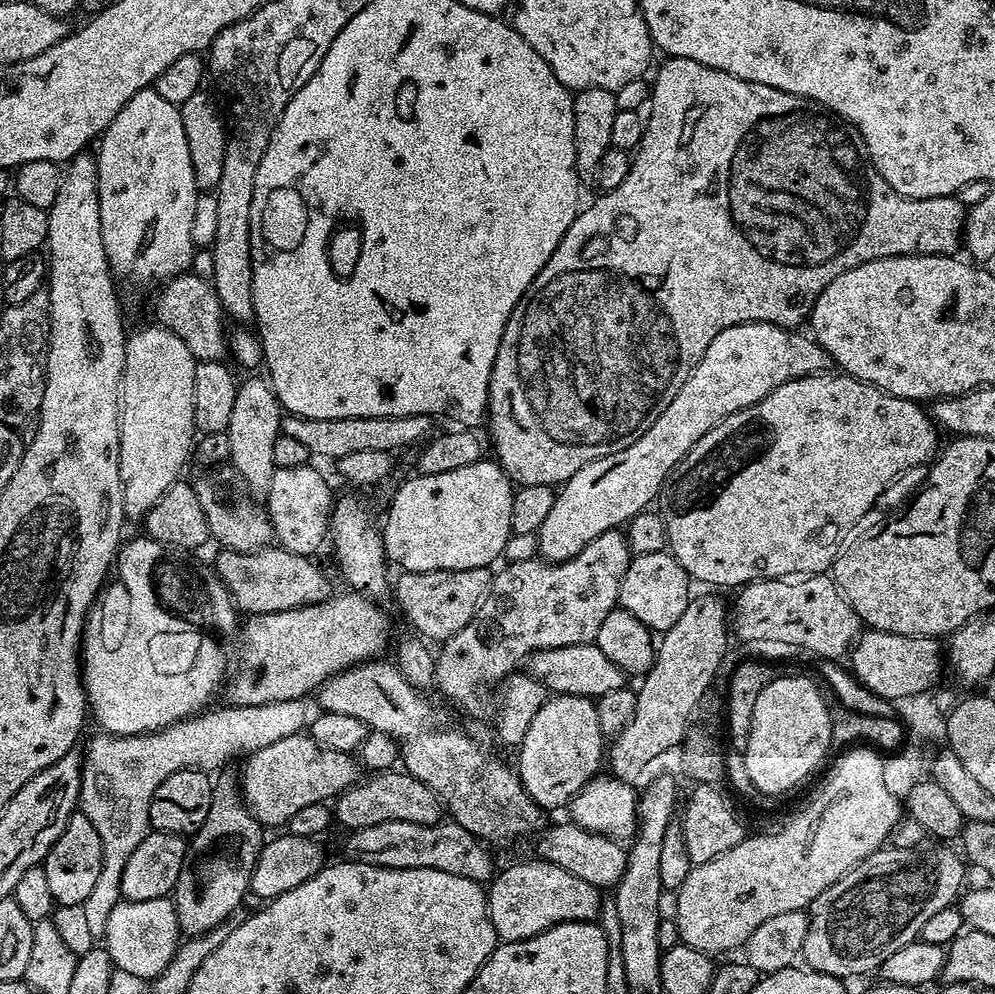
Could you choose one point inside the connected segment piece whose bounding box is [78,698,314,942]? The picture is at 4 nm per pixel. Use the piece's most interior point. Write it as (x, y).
(119, 776)

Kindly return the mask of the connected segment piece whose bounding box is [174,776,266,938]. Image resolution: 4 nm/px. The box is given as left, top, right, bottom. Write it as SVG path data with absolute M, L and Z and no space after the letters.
M224 776L215 781L210 802L210 814L206 814L206 822L190 840L190 851L187 853L181 873L178 876L174 891L174 903L181 933L185 937L201 936L219 924L228 924L235 914L236 907L247 897L252 884L254 866L260 857L260 849L266 843L265 829L252 817L252 811L242 795L241 785L232 776Z

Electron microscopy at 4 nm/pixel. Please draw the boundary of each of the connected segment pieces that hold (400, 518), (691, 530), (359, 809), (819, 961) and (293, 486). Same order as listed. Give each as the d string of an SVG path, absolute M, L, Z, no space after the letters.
M481 458L470 466L449 470L447 474L413 477L393 494L384 524L382 520L384 551L393 565L401 564L399 567L405 572L470 570L488 568L503 557L503 548L512 535L510 506L514 484L495 459Z
M847 374L828 375L799 376L787 380L782 386L766 394L766 398L762 398L754 406L730 414L722 423L710 429L664 479L658 497L658 511L666 526L667 551L687 570L693 581L701 580L704 584L713 584L716 587L713 589L716 590L724 590L720 588L736 590L752 583L753 580L803 578L827 573L840 549L845 547L849 539L847 536L859 526L860 519L875 506L876 499L887 490L888 483L895 476L900 476L903 472L918 467L919 464L927 465L937 455L941 433L938 431L936 421L925 409L924 412L920 409L923 407L917 401L892 396L873 384L855 380L853 376Z
M384 770L347 788L334 801L334 820L345 830L355 830L386 822L414 822L420 826L441 823L442 805L434 790L403 770Z
M952 846L928 847L879 848L834 886L822 890L807 913L803 963L815 972L839 978L875 973L902 946L917 940L922 925L938 910L953 907L965 887L965 861Z
M311 463L302 466L286 466L277 468L270 478L270 486L266 493L266 511L268 521L272 523L272 531L279 547L299 556L315 557L320 547L325 547L330 536L330 521L334 507L334 495L328 480L312 468Z

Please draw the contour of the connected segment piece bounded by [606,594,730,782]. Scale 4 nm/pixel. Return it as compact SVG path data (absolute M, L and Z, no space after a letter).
M723 595L696 596L688 601L682 618L663 633L664 640L655 645L652 667L643 673L644 680L636 692L634 718L607 745L606 768L617 780L636 782L663 752L679 749L684 743L684 731L690 710L713 687L712 679L720 672L720 663L728 652L730 640L730 608L724 605Z

